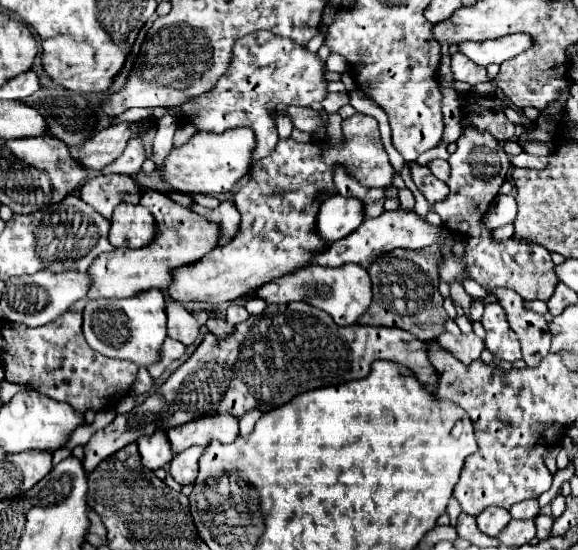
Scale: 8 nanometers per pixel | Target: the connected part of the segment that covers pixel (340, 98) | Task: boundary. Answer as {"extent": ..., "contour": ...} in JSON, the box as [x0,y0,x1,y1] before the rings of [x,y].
{"extent":[322,93,348,113],"contour":[[[328,93],[326,99],[322,101],[322,107],[324,107],[326,113],[336,113],[346,103],[348,103],[348,95],[346,93]]]}

